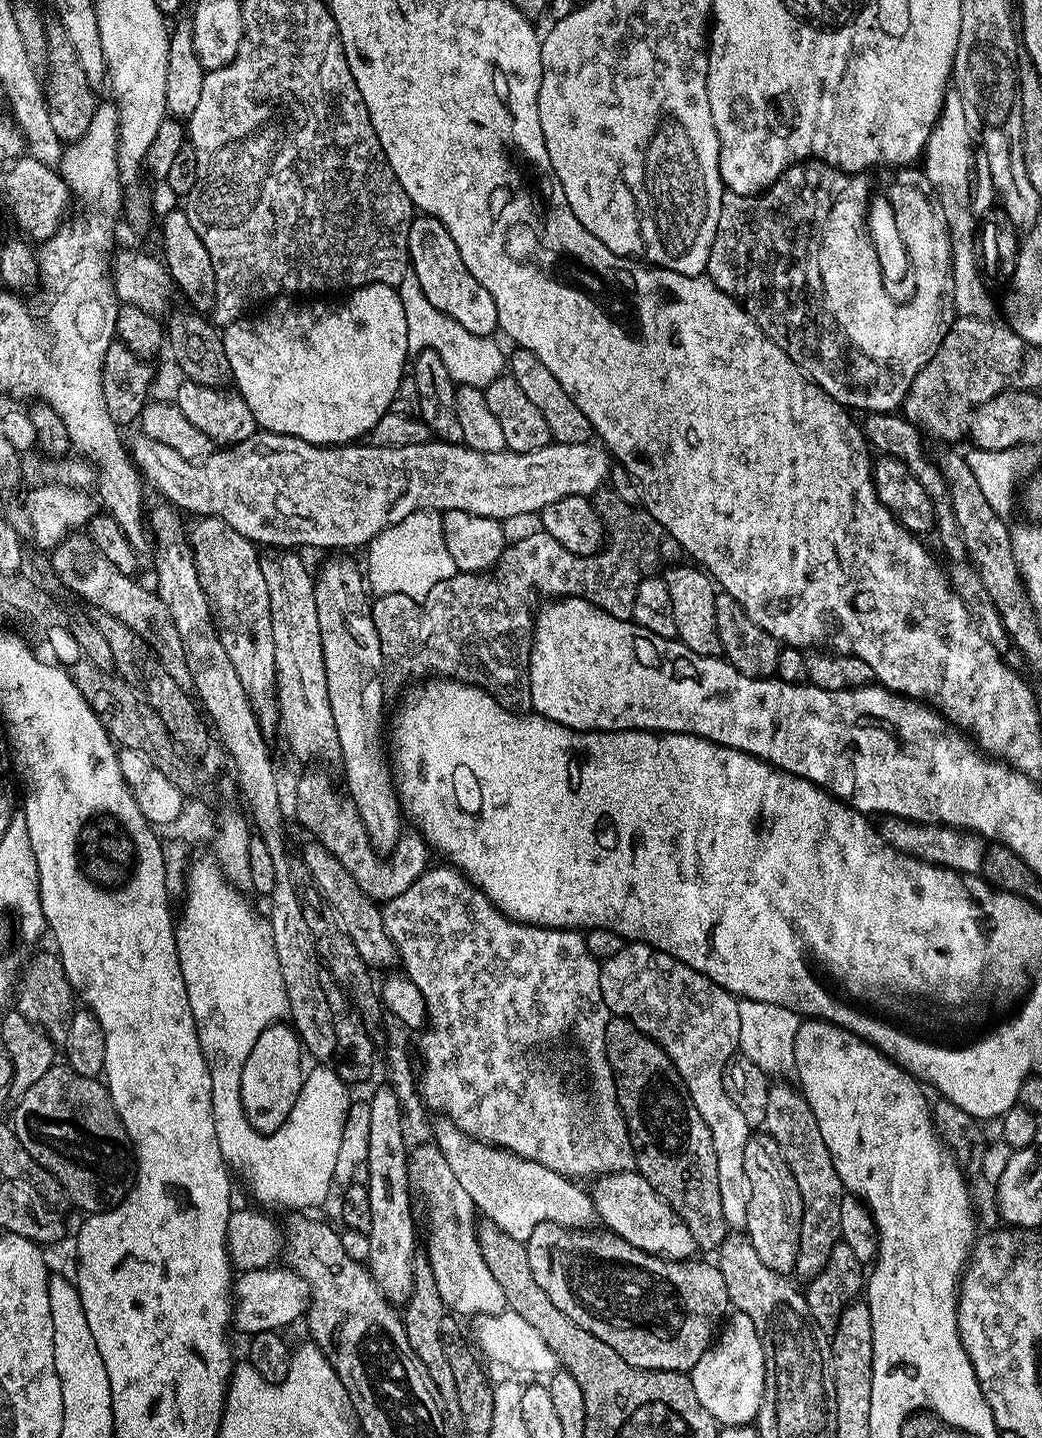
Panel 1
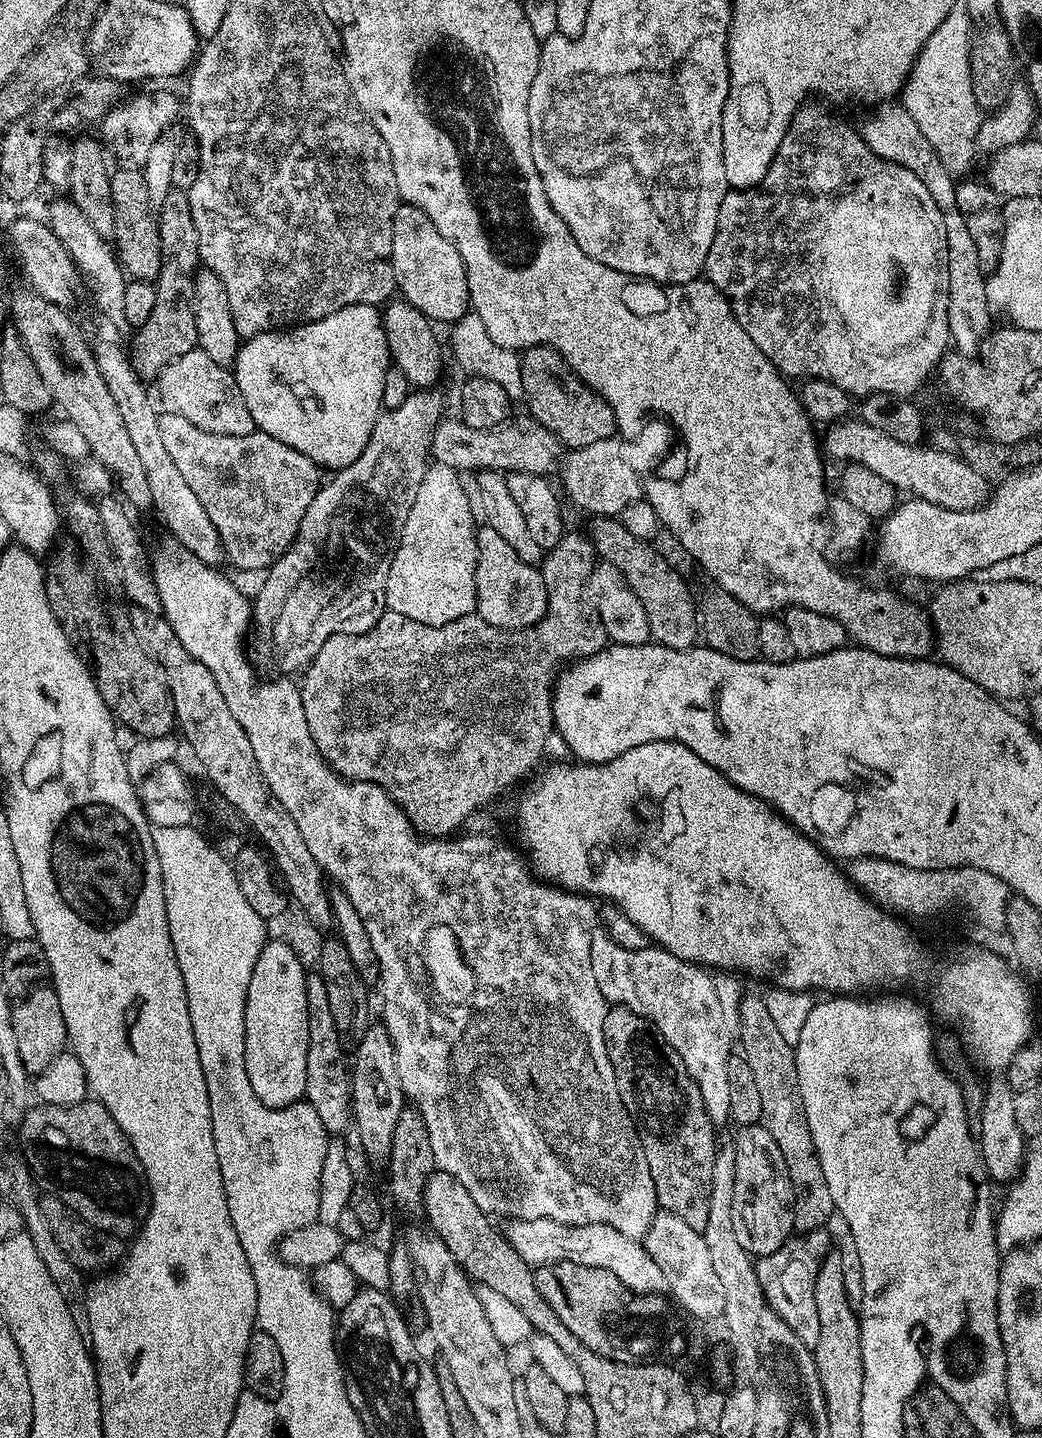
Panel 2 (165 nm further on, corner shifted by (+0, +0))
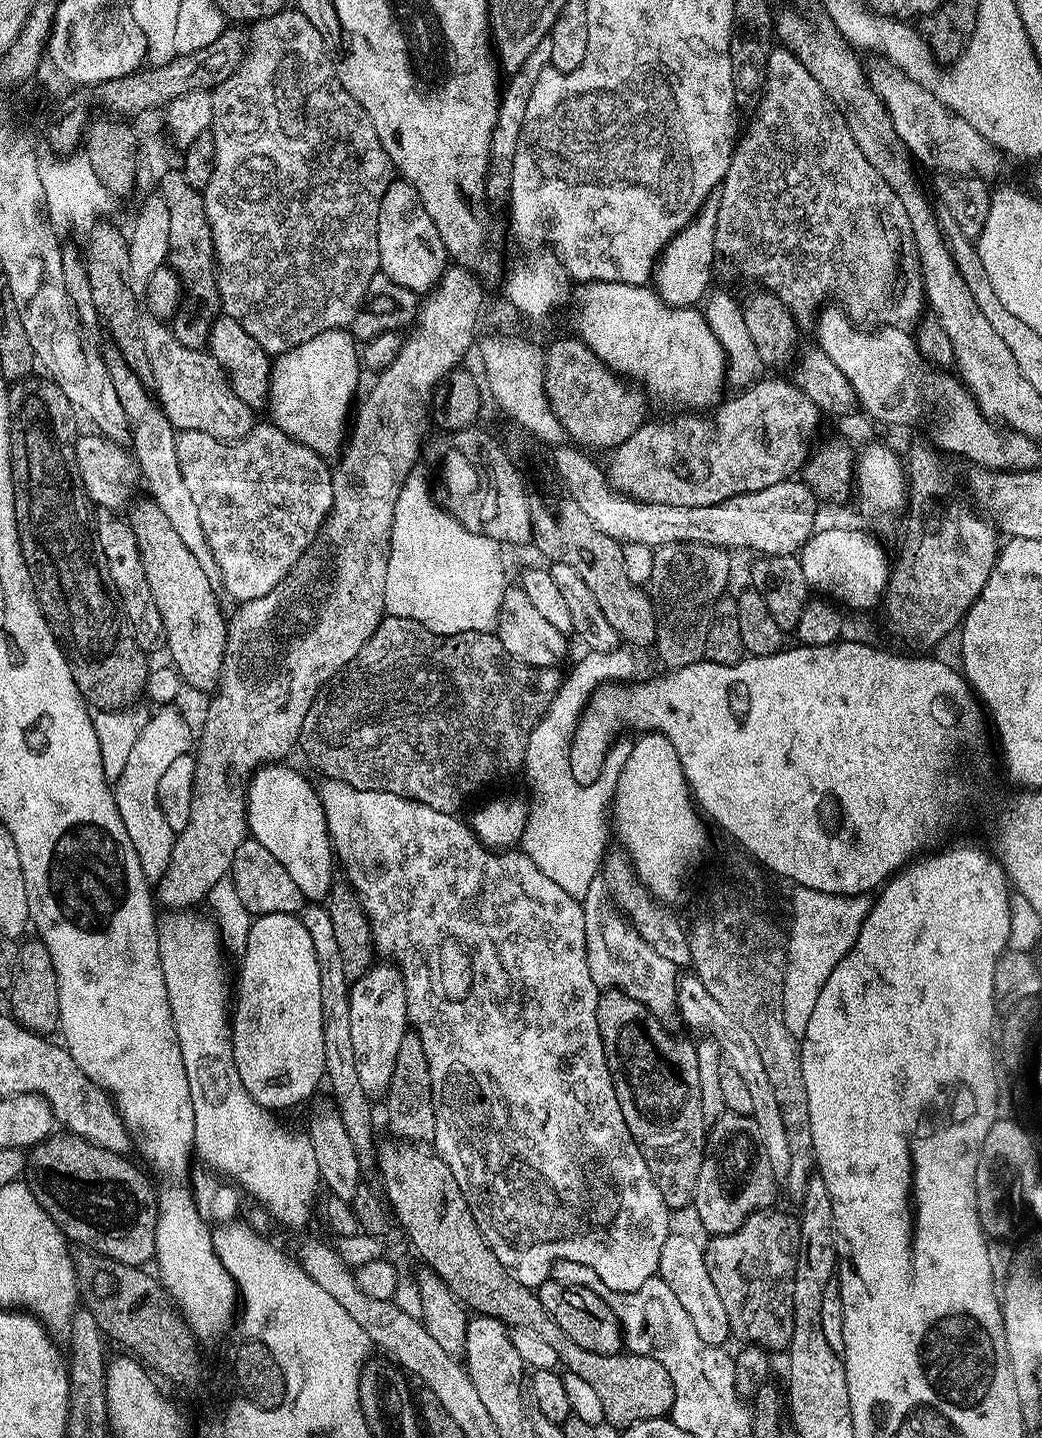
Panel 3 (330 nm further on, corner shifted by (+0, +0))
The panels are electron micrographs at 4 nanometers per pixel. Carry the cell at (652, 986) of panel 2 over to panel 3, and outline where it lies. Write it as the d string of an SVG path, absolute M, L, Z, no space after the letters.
M603 878L590 882L582 903L586 918L586 962L590 966L590 978L594 978L597 988L617 988L630 998L642 1002L655 1016L675 1017L678 983L676 965L654 954L654 950L642 942L638 930L634 930L634 926L616 907Z

